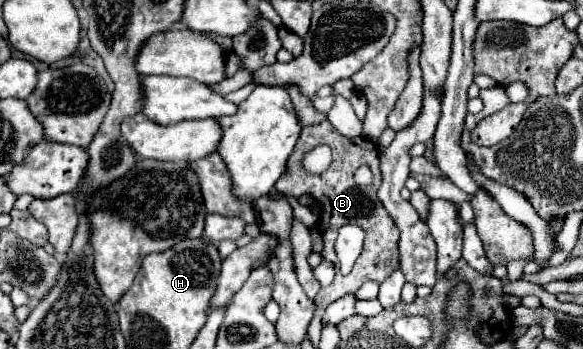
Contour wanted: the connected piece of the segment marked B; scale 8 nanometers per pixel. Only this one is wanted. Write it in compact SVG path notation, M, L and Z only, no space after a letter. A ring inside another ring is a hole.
M324 120L320 124L314 124L314 126L306 126L302 130L298 146L294 148L294 156L290 156L286 172L276 182L276 190L286 194L286 196L298 196L302 192L308 192L308 194L314 196L314 200L320 206L318 230L320 230L322 238L336 238L336 230L346 226L346 224L356 224L356 226L364 228L364 232L366 232L364 250L358 256L352 272L348 276L336 276L334 282L328 288L322 288L320 294L314 298L314 302L320 310L324 310L328 304L342 298L344 294L354 294L368 280L374 280L374 282L382 284L394 270L398 270L398 226L394 224L394 220L390 218L390 214L386 212L386 208L382 206L382 202L376 196L378 182L380 182L380 170L378 170L378 148L376 148L376 144L372 144L364 136L346 138L328 120ZM320 144L330 146L332 164L322 174L306 172L302 168L302 160L312 148L316 148ZM362 164L366 164L372 170L374 182L370 186L358 186L356 180L354 180L354 172Z

